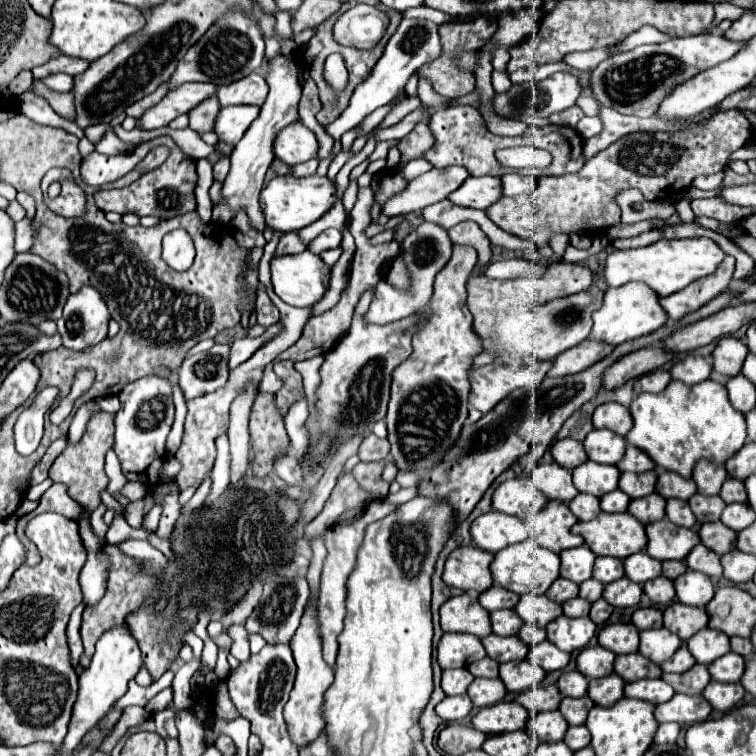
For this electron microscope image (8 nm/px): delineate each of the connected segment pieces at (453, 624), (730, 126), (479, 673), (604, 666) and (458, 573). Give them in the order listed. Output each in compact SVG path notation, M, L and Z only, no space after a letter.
M466 593L448 599L440 607L440 627L442 631L470 633L480 639L484 639L492 631L490 613L484 607L480 607L478 599Z
M726 111L716 113L704 127L696 125L694 129L682 131L682 133L632 133L616 143L612 143L608 149L600 151L596 157L588 159L586 165L578 173L562 175L562 177L540 177L538 189L530 195L518 195L518 197L502 197L494 205L486 209L488 217L504 231L518 235L522 239L530 239L534 243L542 245L542 237L550 237L556 233L574 233L574 231L600 231L612 225L620 223L618 205L614 203L616 191L626 187L638 187L646 201L658 201L662 197L674 195L690 187L690 183L698 175L712 175L726 167L730 153L744 147L752 137L752 125L748 123L746 115L742 111Z
M484 657L472 665L468 665L468 671L474 675L474 677L498 677L498 663L490 657Z
M596 645L582 649L582 653L576 657L576 665L586 679L596 679L614 671L614 659L616 655L612 651Z
M458 547L448 555L442 579L450 587L482 593L492 585L492 559L492 553L478 547Z

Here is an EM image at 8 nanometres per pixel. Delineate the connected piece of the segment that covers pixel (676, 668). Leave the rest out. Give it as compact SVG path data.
M682 645L672 659L668 659L666 663L662 663L662 671L664 673L684 673L688 669L692 669L696 665L696 659L692 659L692 653L688 651L686 645Z

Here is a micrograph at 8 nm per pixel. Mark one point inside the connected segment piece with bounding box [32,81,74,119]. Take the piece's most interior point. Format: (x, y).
(61, 102)

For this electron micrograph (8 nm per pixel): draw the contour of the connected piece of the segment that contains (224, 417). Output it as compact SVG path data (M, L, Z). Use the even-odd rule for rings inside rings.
M274 231L274 237L266 243L264 254L259 262L258 278L260 283L265 284L266 292L270 295L272 303L274 303L274 305L278 307L278 311L280 311L280 321L284 323L284 331L282 331L278 337L274 337L272 341L268 341L264 347L260 347L246 363L242 363L242 365L236 367L234 371L230 371L230 379L228 379L228 383L226 383L224 387L220 387L218 391L208 393L208 395L204 395L204 397L196 397L196 399L188 401L188 415L186 415L186 423L184 423L184 439L182 439L182 445L180 445L178 453L176 453L176 459L182 463L182 471L180 471L178 477L176 477L176 483L180 485L180 489L194 487L194 483L196 483L196 487L200 487L202 481L210 475L210 471L212 471L212 467L214 467L214 459L216 459L216 443L214 443L214 439L216 439L218 435L226 433L226 429L228 429L228 411L230 411L230 403L244 391L244 385L246 385L246 383L250 383L250 381L252 381L254 385L260 383L264 367L266 367L268 363L272 363L272 361L274 361L282 351L286 351L292 343L296 343L296 339L302 335L304 323L306 323L308 317L310 317L310 307L306 307L306 309L290 307L290 305L282 303L273 291L270 261L274 256L274 251L276 250L280 235L284 235L284 233Z

